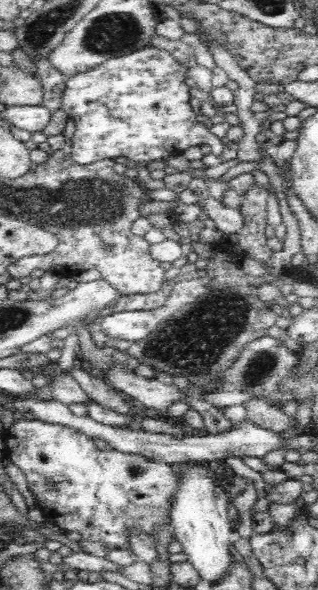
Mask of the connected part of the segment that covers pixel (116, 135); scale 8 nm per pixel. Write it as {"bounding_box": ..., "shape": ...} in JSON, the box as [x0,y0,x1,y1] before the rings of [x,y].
{"bounding_box":[62,45,224,165],"shape":[[[153,45],[144,47],[125,56],[107,59],[88,71],[67,78],[62,97],[62,109],[76,125],[72,135],[71,156],[80,165],[90,165],[110,159],[116,161],[126,157],[130,161],[162,161],[172,155],[182,155],[182,151],[192,146],[208,143],[214,155],[220,156],[224,143],[198,121],[197,114],[190,104],[190,87],[184,82],[187,77],[182,67],[167,51]]]}

